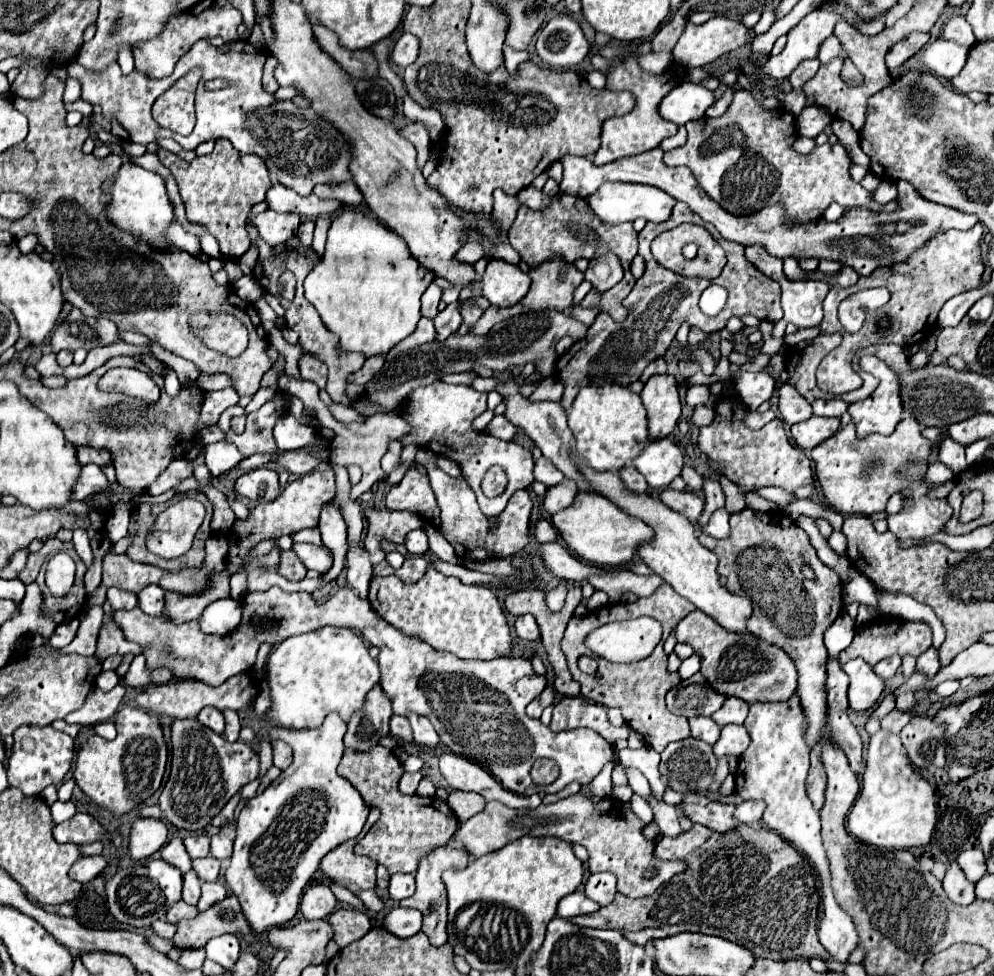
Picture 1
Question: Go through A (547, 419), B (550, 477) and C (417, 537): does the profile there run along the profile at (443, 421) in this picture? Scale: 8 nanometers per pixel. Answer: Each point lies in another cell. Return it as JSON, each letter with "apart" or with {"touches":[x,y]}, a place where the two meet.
{"A":{"touches":[478,390]},"B":{"touches":[533,468]},"C":"apart"}

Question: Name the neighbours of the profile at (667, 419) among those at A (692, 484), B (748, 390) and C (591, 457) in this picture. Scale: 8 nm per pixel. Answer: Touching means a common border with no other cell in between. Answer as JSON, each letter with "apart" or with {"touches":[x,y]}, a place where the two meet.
{"A":"apart","B":"apart","C":{"touches":[646,416]}}

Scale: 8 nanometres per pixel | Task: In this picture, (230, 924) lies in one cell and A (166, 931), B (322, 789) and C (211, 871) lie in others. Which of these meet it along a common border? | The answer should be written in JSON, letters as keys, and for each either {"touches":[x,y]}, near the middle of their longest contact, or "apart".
{"A":{"touches":[174,933]},"B":{"touches":[242,911]},"C":"apart"}

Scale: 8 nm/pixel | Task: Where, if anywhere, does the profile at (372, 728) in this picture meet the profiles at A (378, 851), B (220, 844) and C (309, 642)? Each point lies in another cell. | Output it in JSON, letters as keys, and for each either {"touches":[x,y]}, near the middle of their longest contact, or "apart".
{"A":{"touches":[360,749]},"B":"apart","C":{"touches":[363,702]}}

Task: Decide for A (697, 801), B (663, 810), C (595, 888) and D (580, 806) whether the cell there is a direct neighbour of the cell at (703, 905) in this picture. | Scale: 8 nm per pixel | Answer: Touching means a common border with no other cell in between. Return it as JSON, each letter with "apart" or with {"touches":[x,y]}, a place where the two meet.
{"A":{"touches":[713,829]},"B":{"touches":[672,836]},"C":{"touches":[610,901]},"D":{"touches":[665,882]}}

